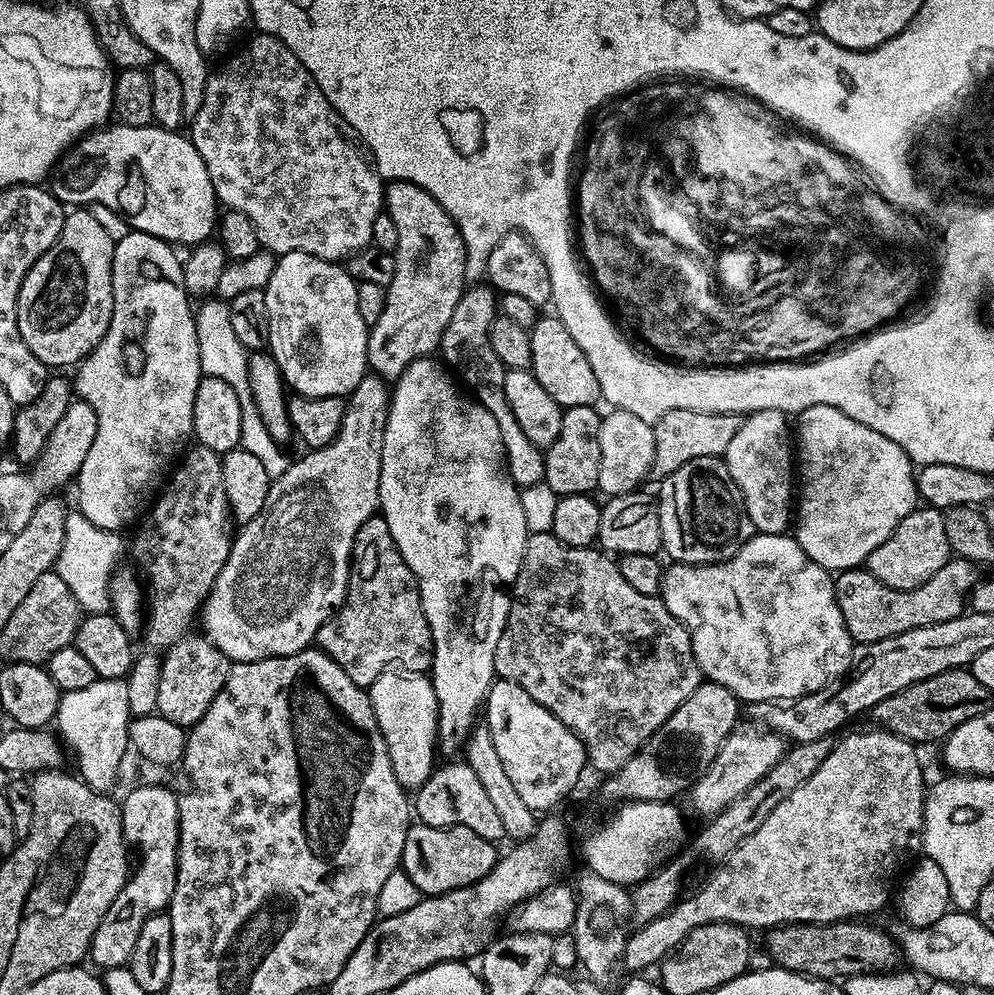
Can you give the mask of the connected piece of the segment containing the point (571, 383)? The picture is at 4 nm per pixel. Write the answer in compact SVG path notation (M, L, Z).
M541 315L530 331L532 333L530 370L538 378L538 382L542 382L546 394L550 394L550 398L554 398L554 402L558 402L563 409L587 404L595 405L601 399L598 378L594 378L594 370L590 370L590 362L586 358L586 354L580 349L578 342L574 342L574 338L570 338L570 330L566 330L566 326L561 322L559 316Z

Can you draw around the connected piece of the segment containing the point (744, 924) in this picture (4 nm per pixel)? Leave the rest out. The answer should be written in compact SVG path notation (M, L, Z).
M868 726L865 732L847 732L845 731L839 737L839 739L841 738L840 741L837 739L833 743L830 754L826 754L826 762L822 762L822 766L818 766L818 770L814 770L814 774L810 774L810 778L806 782L802 782L802 786L798 786L798 790L793 790L789 796L782 798L782 802L778 802L778 806L774 806L774 810L770 810L770 818L766 818L766 822L762 822L762 826L758 826L758 830L754 830L754 834L750 834L750 838L742 841L728 855L728 859L717 867L720 869L693 896L685 895L666 914L654 918L654 922L639 925L629 935L626 942L626 950L622 957L623 967L625 969L629 968L627 970L629 973L640 974L648 970L644 968L650 967L651 964L653 966L659 965L664 957L671 956L679 948L680 943L691 932L698 930L698 926L706 926L707 924L738 924L745 930L753 930L752 928L771 930L779 928L781 924L837 924L839 920L871 917L868 916L871 912L878 911L887 902L888 895L892 892L892 879L899 874L900 867L915 852L918 852L922 844L924 834L924 797L926 795L924 772L920 769L920 756L916 753L919 752L917 745L911 744L906 738L902 738L893 732L886 732L879 726Z

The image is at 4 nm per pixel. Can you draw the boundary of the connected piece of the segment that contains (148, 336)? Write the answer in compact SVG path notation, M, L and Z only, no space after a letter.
M135 230L116 241L112 259L114 310L110 326L102 342L98 342L95 350L75 369L75 395L94 406L98 418L94 446L90 446L90 454L86 454L86 462L82 462L80 474L74 481L74 488L80 491L78 511L90 518L94 526L111 532L120 532L127 524L135 525L147 513L178 457L193 439L194 396L198 394L202 373L196 317L193 305L188 305L190 295L184 285L184 265L175 251L171 243Z

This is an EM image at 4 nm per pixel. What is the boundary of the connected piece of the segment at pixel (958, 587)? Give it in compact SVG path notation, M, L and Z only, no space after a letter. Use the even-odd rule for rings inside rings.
M953 558L946 562L946 566L942 566L942 570L938 570L938 574L934 574L934 578L930 578L930 582L926 582L914 590L894 590L890 586L878 582L878 578L874 578L874 574L870 574L867 567L845 568L834 580L838 610L842 610L846 630L856 644L869 644L878 642L882 638L894 638L906 630L914 630L938 622L950 622L954 618L965 615L972 589L978 583L976 571L978 571L976 564L968 560Z

